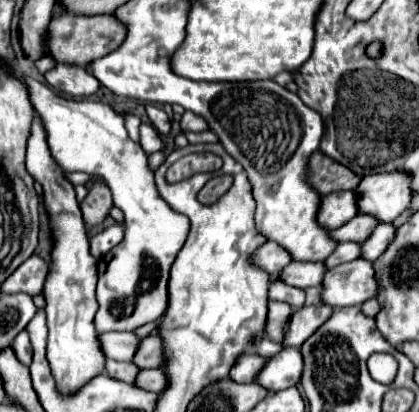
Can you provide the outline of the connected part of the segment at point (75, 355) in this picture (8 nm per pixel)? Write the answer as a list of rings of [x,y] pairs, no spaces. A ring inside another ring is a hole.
[[[35,112],[31,124],[31,136],[27,142],[27,170],[29,174],[41,182],[45,206],[51,214],[53,238],[55,246],[51,252],[53,264],[49,276],[45,280],[45,312],[47,312],[47,326],[49,326],[49,342],[47,342],[47,360],[51,364],[51,372],[61,396],[75,394],[87,380],[103,374],[105,356],[99,348],[99,334],[95,330],[95,314],[97,314],[97,260],[89,254],[89,238],[83,228],[81,210],[75,198],[73,184],[65,178],[65,172],[55,164],[51,156],[47,134],[39,114]]]

